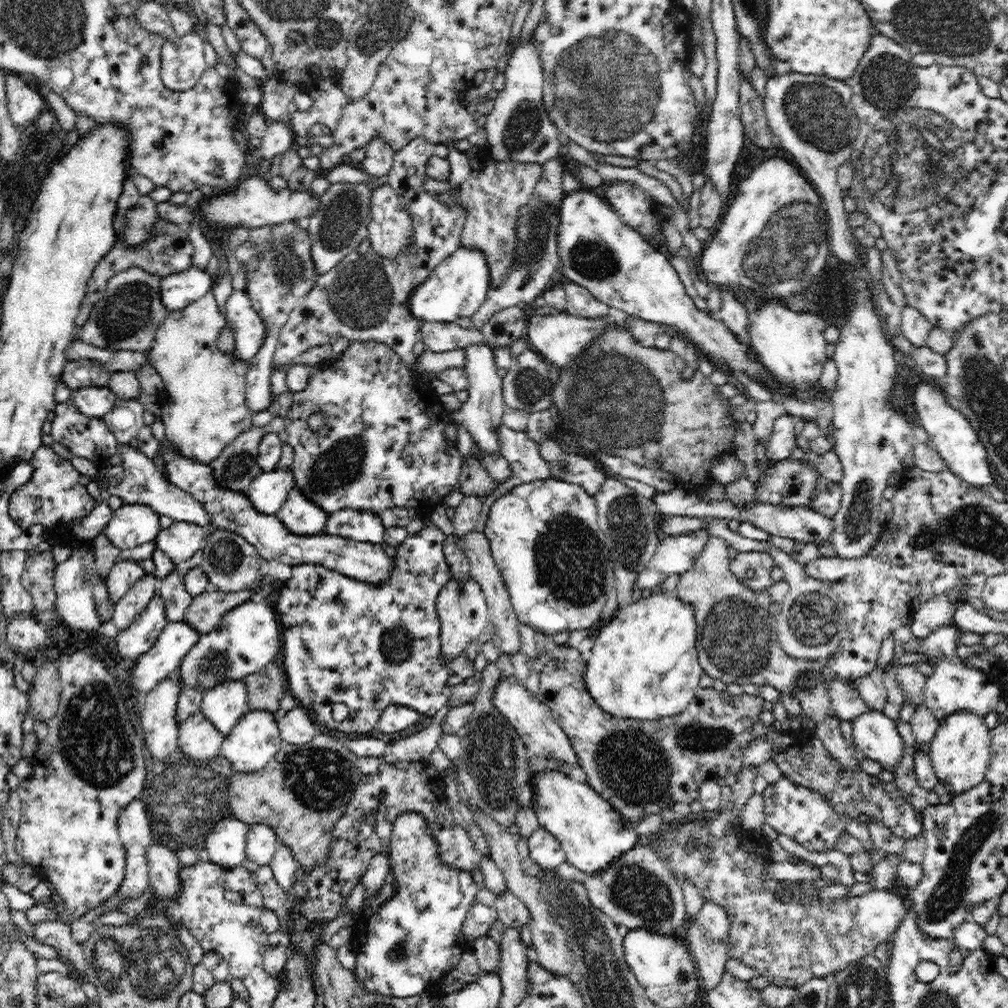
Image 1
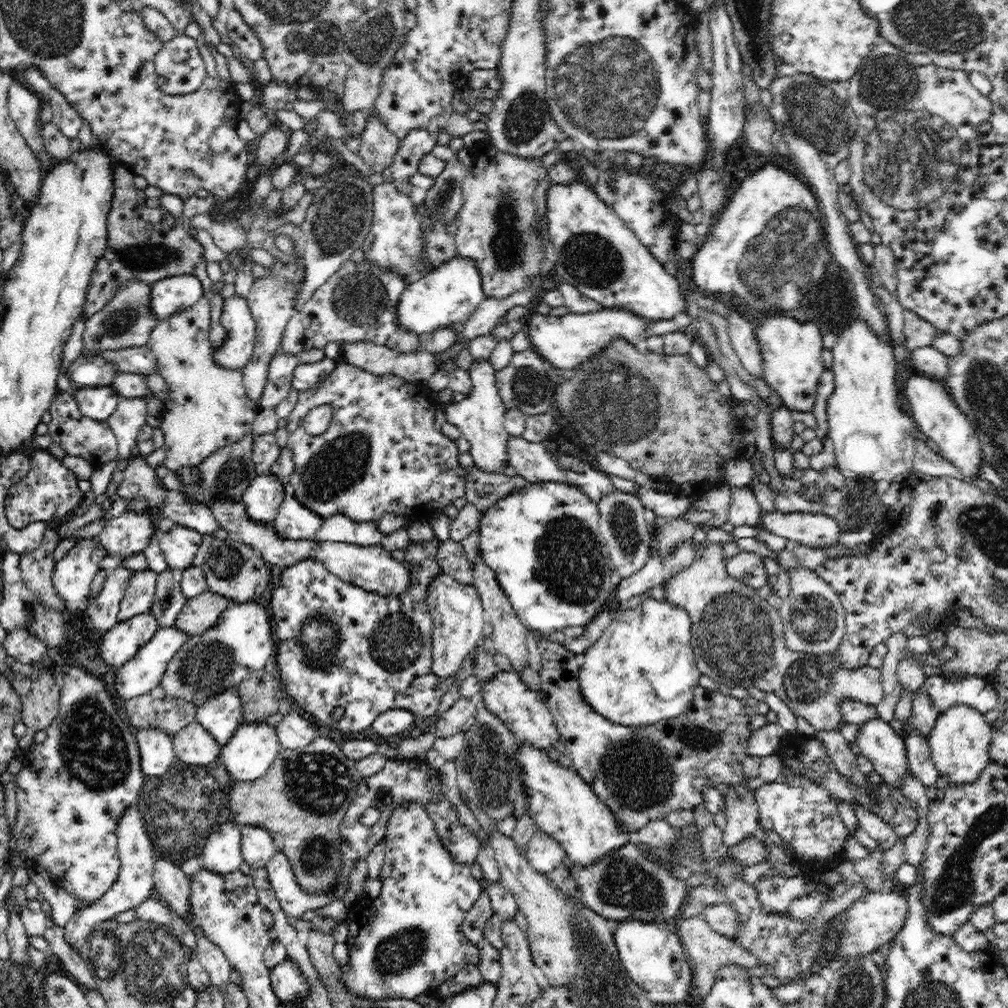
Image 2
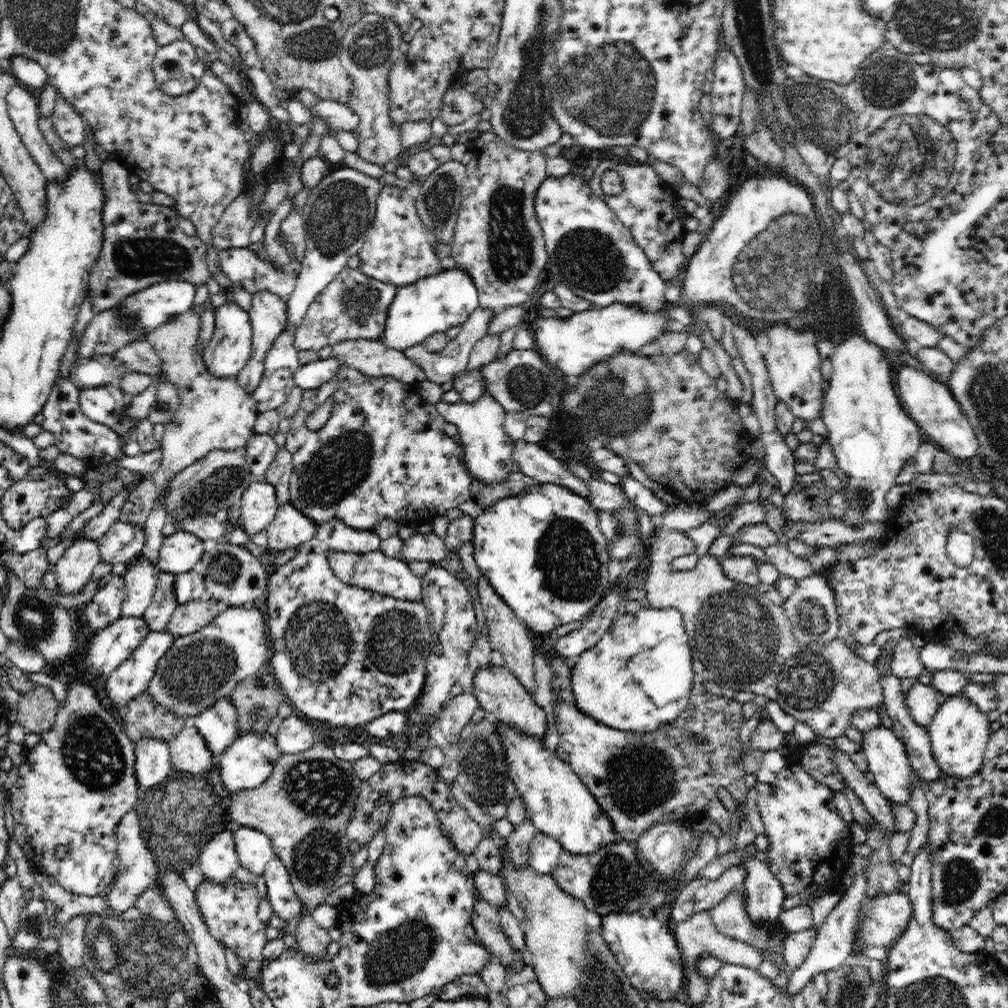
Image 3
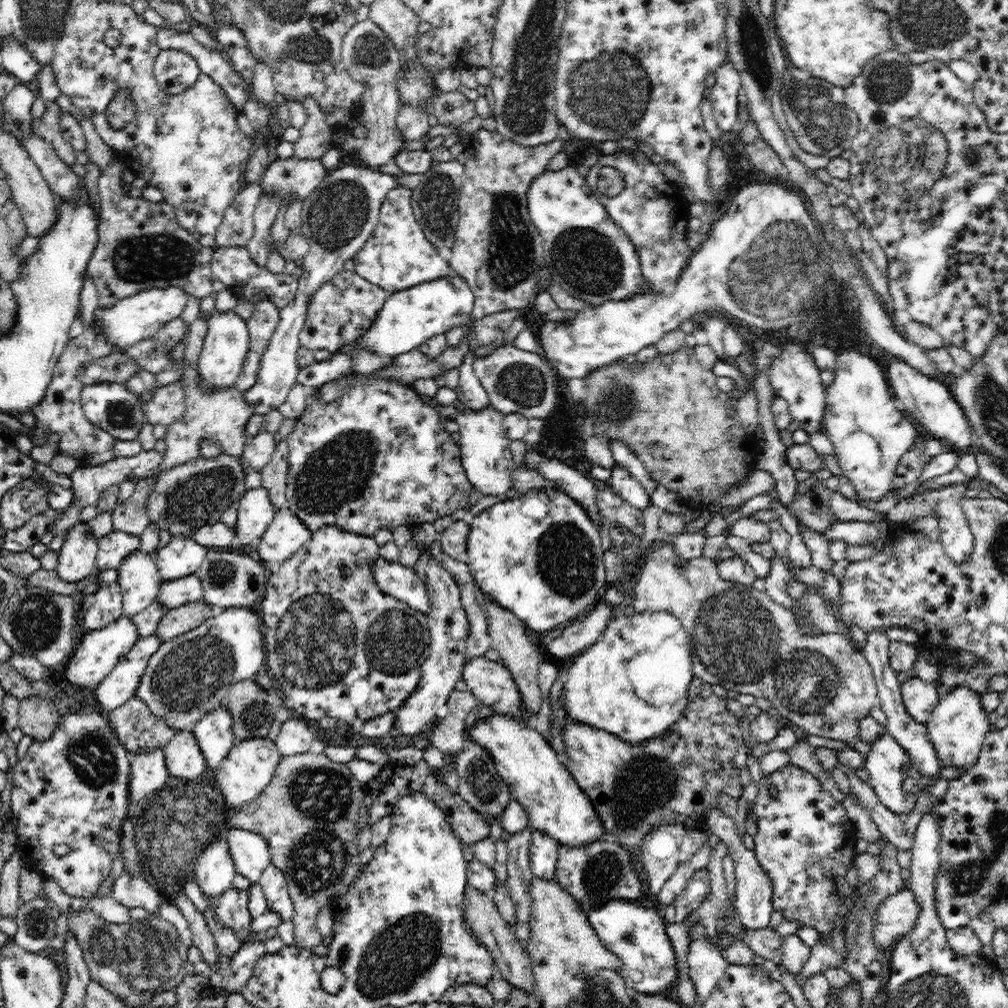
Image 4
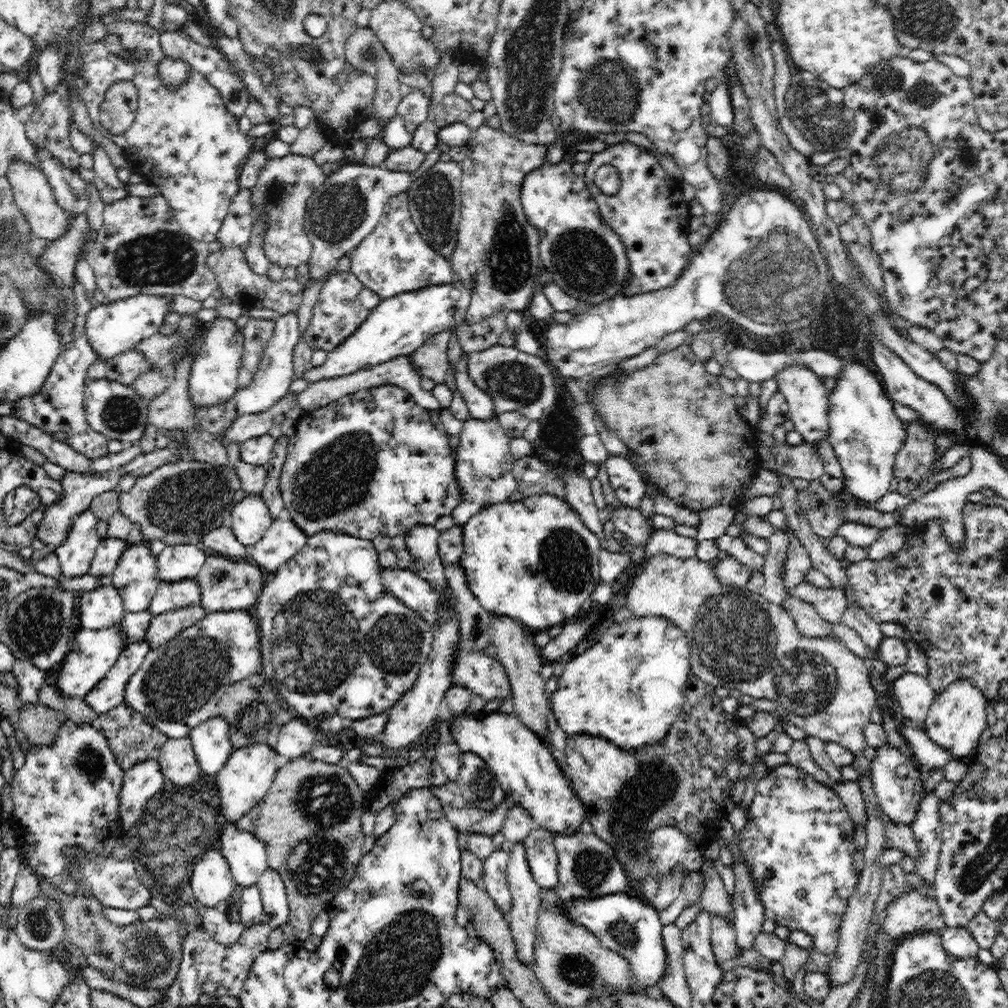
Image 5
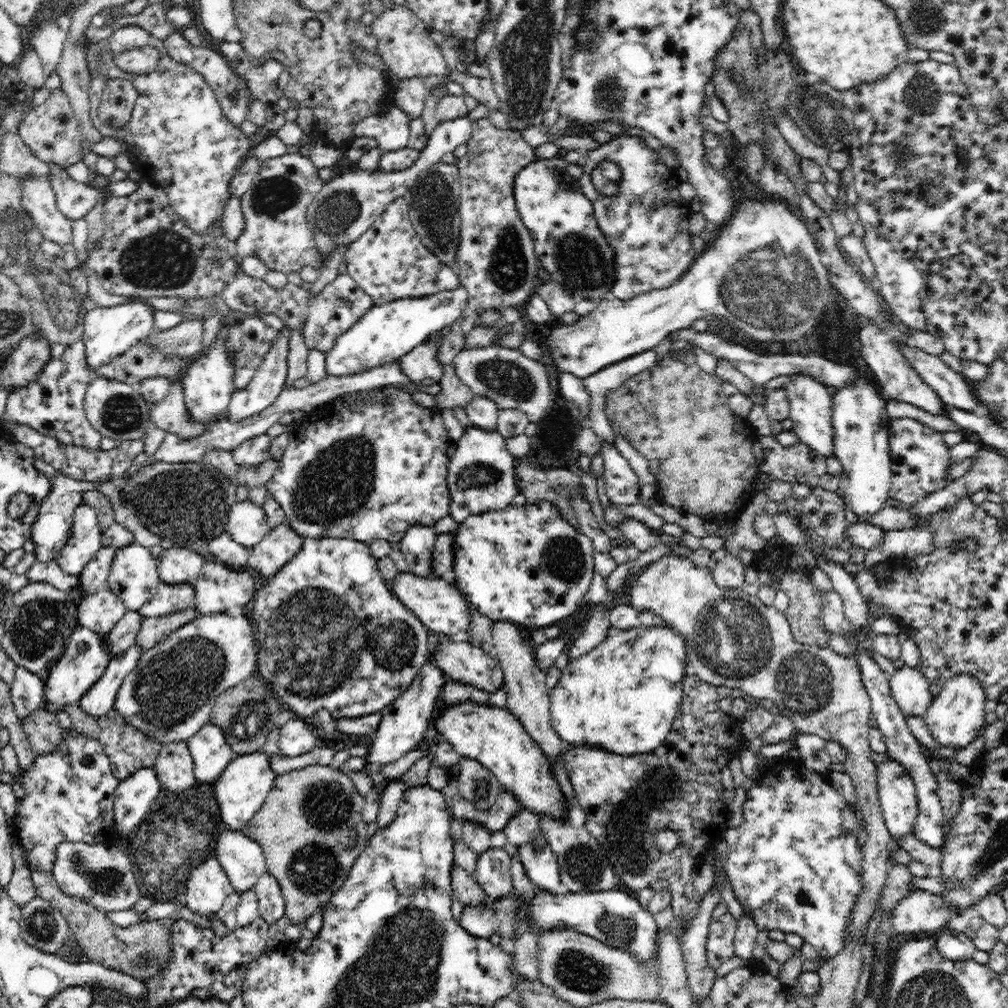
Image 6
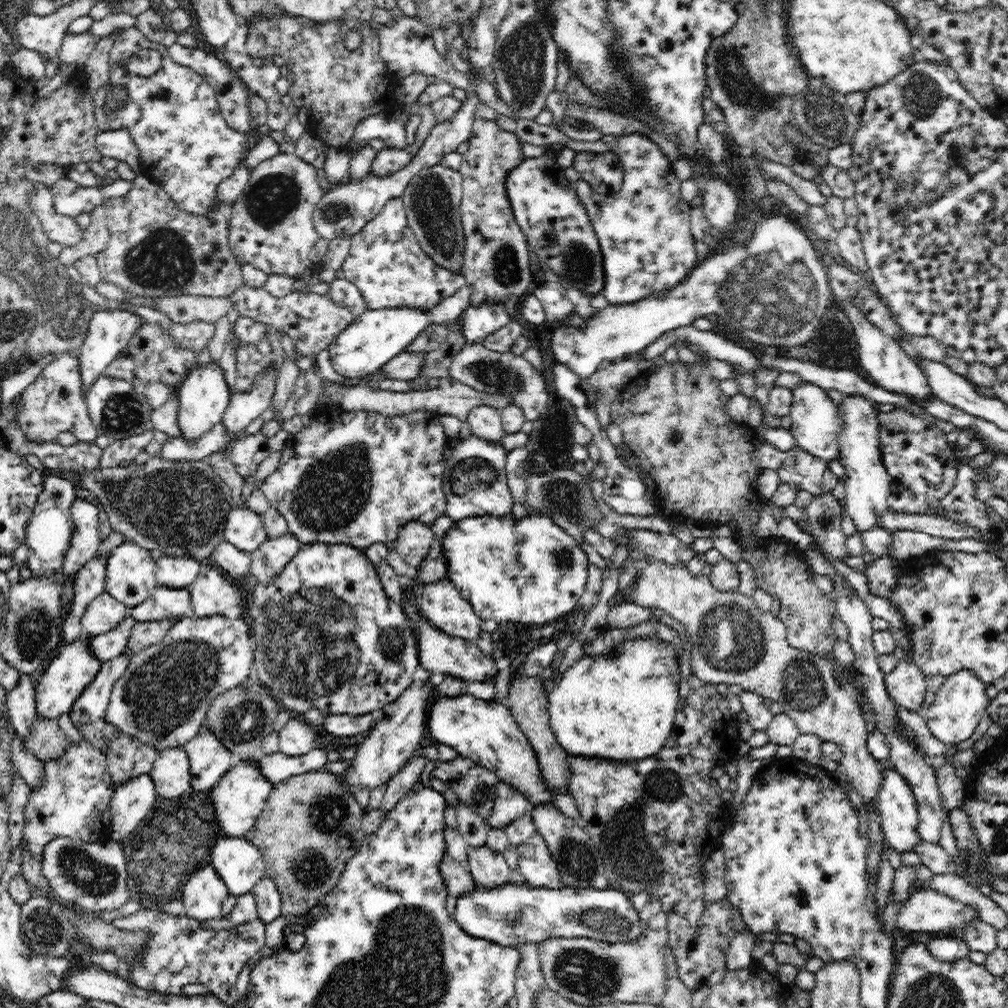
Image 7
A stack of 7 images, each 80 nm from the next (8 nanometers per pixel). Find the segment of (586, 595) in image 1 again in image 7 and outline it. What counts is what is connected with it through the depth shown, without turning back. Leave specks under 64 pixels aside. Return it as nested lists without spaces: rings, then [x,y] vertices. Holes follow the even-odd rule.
[[[532,510],[531,515],[526,514],[526,516],[522,517],[519,521],[512,519],[510,515],[506,515],[505,517],[468,517],[459,521],[453,521],[453,525],[443,536],[442,553],[444,553],[444,557],[447,559],[448,580],[453,582],[454,587],[460,592],[460,595],[467,600],[473,607],[475,613],[483,620],[494,620],[498,624],[504,624],[504,622],[509,621],[512,623],[517,622],[541,627],[543,625],[552,624],[552,622],[556,621],[560,616],[564,616],[565,614],[568,614],[568,612],[574,610],[582,593],[586,590],[589,559],[582,549],[578,549],[579,541],[581,541],[580,538],[575,539],[573,536],[570,536],[564,529],[558,527],[548,515]]]

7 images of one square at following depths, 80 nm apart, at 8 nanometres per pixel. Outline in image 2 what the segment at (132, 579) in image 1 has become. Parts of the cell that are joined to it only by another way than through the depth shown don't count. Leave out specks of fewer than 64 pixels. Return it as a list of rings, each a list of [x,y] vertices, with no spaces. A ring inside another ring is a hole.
[[[117,567],[106,576],[100,593],[90,601],[86,615],[96,631],[111,630],[119,621],[118,614],[133,572]]]

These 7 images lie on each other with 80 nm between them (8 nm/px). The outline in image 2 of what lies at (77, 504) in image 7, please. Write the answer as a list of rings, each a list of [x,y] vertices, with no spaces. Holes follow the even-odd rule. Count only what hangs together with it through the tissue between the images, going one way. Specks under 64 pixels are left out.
[[[82,540],[72,547],[65,558],[55,562],[53,586],[64,599],[70,614],[86,614],[91,582],[100,570],[101,558],[97,540]]]

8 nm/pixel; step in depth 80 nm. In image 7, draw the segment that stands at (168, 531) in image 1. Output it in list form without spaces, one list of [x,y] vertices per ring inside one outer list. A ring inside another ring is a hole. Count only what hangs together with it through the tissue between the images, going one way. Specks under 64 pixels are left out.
[[[162,555],[162,558],[157,561],[155,578],[158,585],[171,590],[184,590],[198,577],[199,569],[202,563],[194,561],[194,558],[169,558]]]

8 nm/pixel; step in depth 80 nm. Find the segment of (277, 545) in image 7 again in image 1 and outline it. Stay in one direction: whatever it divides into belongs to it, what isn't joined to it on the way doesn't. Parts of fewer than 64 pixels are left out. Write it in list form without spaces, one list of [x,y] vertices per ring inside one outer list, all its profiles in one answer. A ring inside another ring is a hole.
[[[296,486],[288,492],[284,504],[275,515],[290,533],[298,536],[322,535],[329,517],[319,506],[308,501]]]

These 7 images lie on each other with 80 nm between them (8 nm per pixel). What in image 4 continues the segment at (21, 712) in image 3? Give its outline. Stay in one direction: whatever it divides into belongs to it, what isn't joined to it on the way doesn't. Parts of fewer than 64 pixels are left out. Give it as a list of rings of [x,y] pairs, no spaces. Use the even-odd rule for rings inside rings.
[[[38,696],[23,699],[19,706],[18,728],[30,736],[34,744],[49,739],[59,723],[58,708],[54,700]]]

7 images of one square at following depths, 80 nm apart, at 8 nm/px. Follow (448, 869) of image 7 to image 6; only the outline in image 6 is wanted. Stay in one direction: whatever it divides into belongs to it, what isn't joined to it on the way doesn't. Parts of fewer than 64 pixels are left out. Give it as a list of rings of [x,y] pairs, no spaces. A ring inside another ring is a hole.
[[[454,861],[452,862],[452,868],[450,868],[450,887],[452,887],[454,906],[480,904],[480,902],[489,898],[482,887],[473,879],[473,875],[455,864]]]

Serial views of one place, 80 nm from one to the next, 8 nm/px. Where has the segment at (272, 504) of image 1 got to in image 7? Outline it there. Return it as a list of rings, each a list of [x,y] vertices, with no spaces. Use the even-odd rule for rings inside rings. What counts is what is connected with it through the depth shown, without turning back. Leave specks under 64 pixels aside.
[[[246,506],[230,511],[224,525],[224,541],[252,554],[266,539],[262,515]]]

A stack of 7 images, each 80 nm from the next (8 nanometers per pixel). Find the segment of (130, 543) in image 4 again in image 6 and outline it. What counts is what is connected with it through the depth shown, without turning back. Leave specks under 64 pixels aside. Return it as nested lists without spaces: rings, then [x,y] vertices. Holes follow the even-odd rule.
[[[102,547],[100,550],[97,550],[92,561],[88,562],[82,573],[78,575],[80,576],[78,587],[82,592],[82,600],[86,596],[108,588],[108,578],[116,550],[117,548],[114,547]]]

